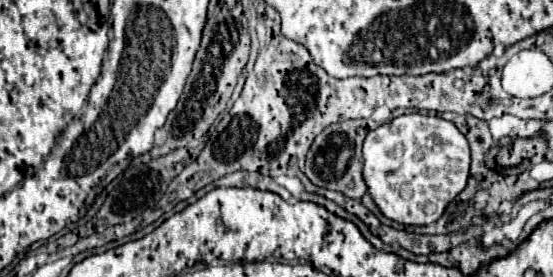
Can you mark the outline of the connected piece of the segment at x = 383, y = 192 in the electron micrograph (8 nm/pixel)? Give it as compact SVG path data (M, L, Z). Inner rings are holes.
M405 114L367 134L363 178L379 210L401 224L435 222L447 204L467 186L469 144L453 122L435 114Z

